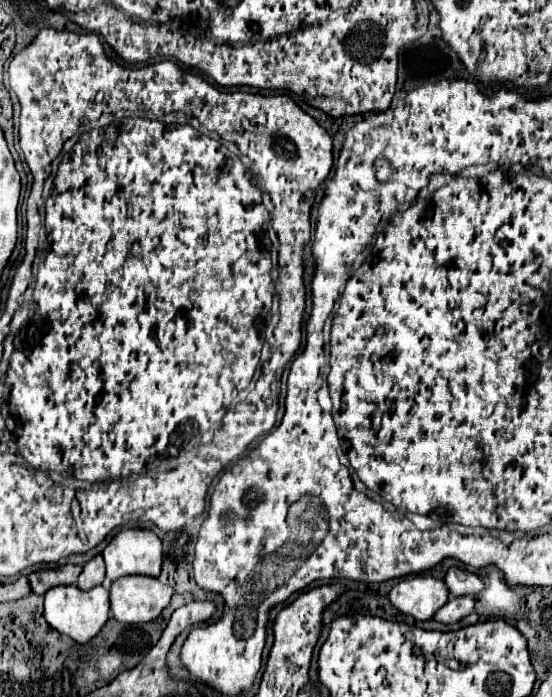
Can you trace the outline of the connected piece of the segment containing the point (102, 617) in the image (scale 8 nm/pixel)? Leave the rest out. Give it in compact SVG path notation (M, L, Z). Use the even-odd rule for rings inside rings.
M54 586L44 596L44 618L46 622L58 630L60 634L70 636L76 642L88 642L92 636L100 632L104 622L108 620L110 604L108 590L104 586L96 586L92 590L80 590L78 586Z

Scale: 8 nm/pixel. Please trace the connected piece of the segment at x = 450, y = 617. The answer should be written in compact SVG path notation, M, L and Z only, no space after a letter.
M472 596L450 598L446 602L446 606L442 606L442 610L438 610L438 614L434 614L434 620L442 622L442 624L452 624L452 622L458 622L460 618L468 616L472 610L474 610L474 598Z

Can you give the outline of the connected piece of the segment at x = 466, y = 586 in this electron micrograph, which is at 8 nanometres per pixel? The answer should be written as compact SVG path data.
M450 568L444 578L448 590L452 596L462 596L462 594L476 594L484 588L484 582L476 574L468 574L458 568Z

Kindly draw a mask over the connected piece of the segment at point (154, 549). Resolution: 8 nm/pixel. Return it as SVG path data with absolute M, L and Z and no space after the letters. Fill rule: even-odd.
M148 528L120 530L102 552L108 580L124 574L158 576L162 568L162 540Z

